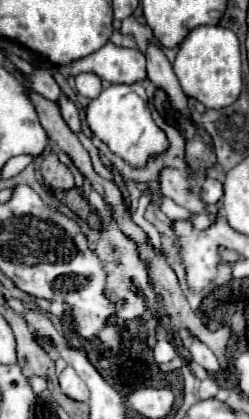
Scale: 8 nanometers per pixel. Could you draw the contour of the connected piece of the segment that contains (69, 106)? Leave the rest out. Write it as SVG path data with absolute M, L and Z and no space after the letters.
M61 96L59 108L61 108L61 114L63 114L63 118L65 118L65 122L67 122L69 128L74 133L78 133L81 130L81 122L79 122L79 110L77 110L77 106L67 96Z

